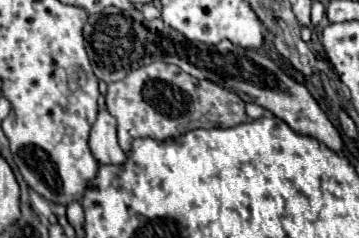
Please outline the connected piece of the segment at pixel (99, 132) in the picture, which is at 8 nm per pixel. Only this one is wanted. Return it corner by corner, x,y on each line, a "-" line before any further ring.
98,111
98,119
90,131
90,149
98,163
124,163
126,153
116,139
116,119
106,111

